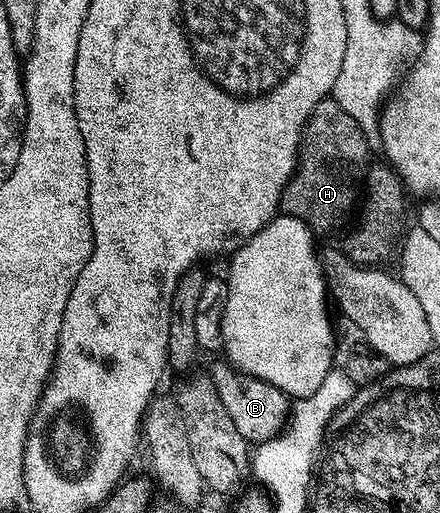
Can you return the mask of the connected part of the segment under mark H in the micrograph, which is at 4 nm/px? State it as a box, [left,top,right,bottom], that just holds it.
[279,98,369,230]

